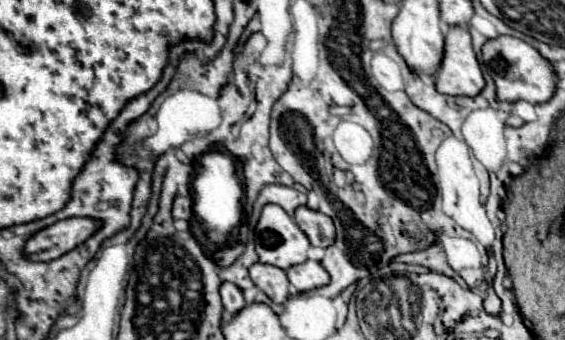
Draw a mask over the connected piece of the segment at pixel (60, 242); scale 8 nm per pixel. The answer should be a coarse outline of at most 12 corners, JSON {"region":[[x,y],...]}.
{"region":[[60,220],[32,234],[24,254],[50,262],[74,250],[100,222]]}

